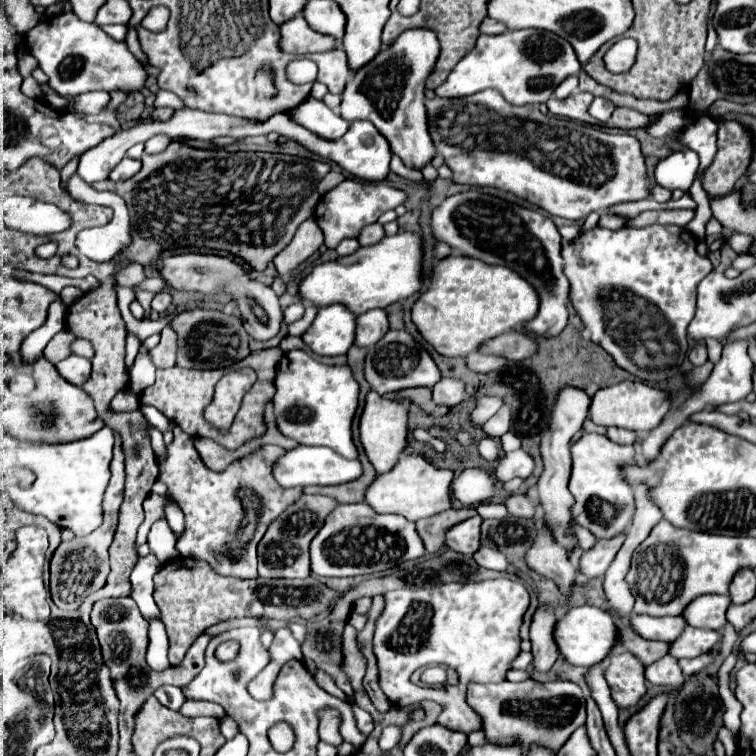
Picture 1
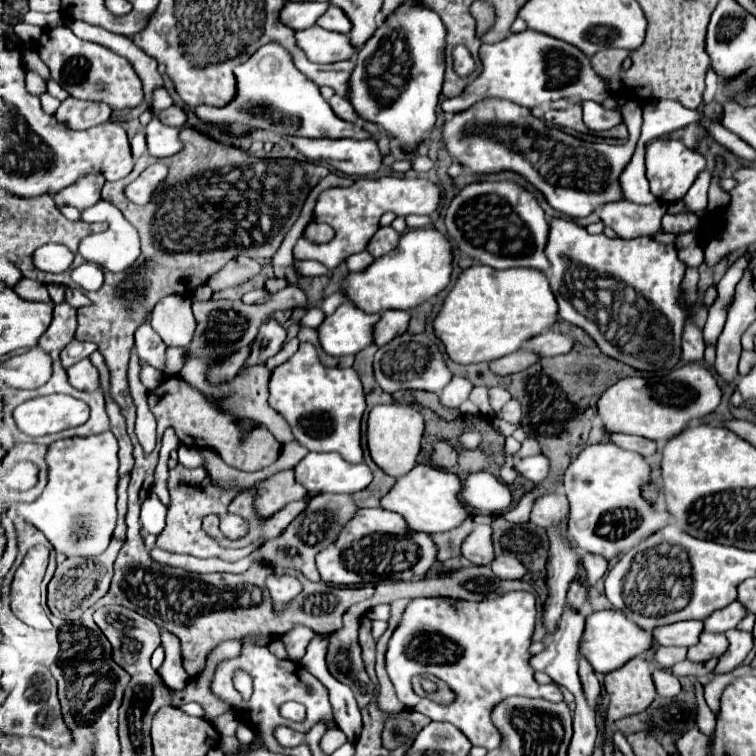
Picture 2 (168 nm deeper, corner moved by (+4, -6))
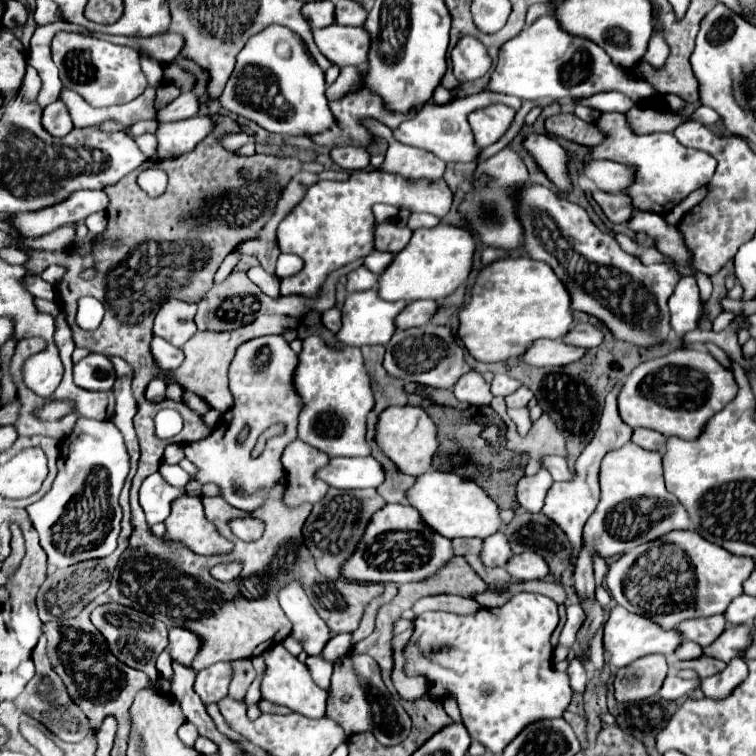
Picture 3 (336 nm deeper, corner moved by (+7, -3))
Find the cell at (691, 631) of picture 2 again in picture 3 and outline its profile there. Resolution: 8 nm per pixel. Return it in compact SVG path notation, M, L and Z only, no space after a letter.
M712 615L704 619L688 619L678 625L678 631L684 631L684 637L690 641L700 643L702 647L708 647L718 639L718 635L726 629L726 617L724 615Z

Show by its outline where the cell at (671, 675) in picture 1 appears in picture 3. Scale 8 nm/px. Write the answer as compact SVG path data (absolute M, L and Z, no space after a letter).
M670 673L670 675L666 677L662 689L660 689L660 695L662 695L664 699L674 701L674 699L680 699L680 697L684 697L684 695L690 695L690 693L696 691L698 687L700 687L700 679L680 679L680 677L676 677L676 675Z

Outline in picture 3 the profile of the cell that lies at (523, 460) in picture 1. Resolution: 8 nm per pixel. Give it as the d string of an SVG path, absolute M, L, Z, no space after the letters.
M548 457L544 459L544 467L552 473L554 481L572 481L574 473L568 469L568 463L564 457Z

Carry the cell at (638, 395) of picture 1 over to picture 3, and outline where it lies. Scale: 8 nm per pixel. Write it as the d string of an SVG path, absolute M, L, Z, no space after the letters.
M678 347L664 357L640 363L622 385L618 409L630 427L646 427L670 437L698 439L706 423L738 393L734 373L720 365L708 351Z

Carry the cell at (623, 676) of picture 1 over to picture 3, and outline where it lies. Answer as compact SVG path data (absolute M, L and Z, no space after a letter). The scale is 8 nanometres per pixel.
M648 655L636 659L624 669L618 669L614 679L618 701L638 701L656 695L668 675L668 661L664 655Z

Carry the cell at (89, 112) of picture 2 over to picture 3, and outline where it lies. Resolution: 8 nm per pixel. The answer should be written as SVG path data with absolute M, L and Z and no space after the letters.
M60 101L50 103L42 113L42 127L54 137L64 137L66 133L70 133L72 131L72 119L70 119L66 105Z

